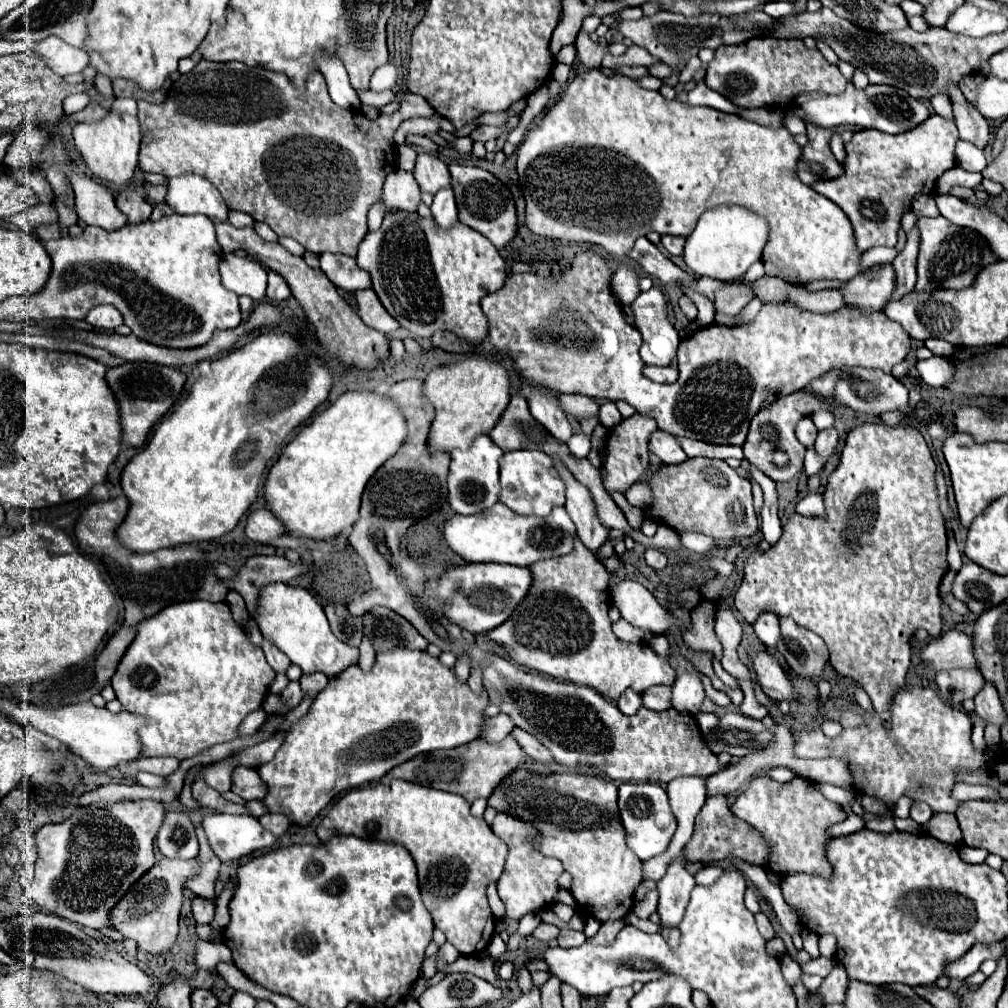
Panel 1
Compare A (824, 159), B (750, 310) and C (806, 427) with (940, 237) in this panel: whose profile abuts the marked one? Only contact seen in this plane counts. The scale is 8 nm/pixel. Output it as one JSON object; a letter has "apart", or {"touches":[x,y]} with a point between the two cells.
{"A":"apart","B":"apart","C":"apart"}

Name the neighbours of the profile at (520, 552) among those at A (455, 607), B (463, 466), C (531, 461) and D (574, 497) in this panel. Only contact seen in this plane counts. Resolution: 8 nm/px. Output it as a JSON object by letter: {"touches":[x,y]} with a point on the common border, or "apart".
{"A":{"touches":[500,563]},"B":{"touches":[477,512]},"C":{"touches":[528,515]},"D":{"touches":[572,521]}}

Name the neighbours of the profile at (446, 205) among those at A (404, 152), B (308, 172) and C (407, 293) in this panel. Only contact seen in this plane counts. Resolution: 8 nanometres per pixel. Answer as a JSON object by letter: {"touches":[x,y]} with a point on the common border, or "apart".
{"A":"apart","B":"apart","C":{"touches":[442,226]}}

